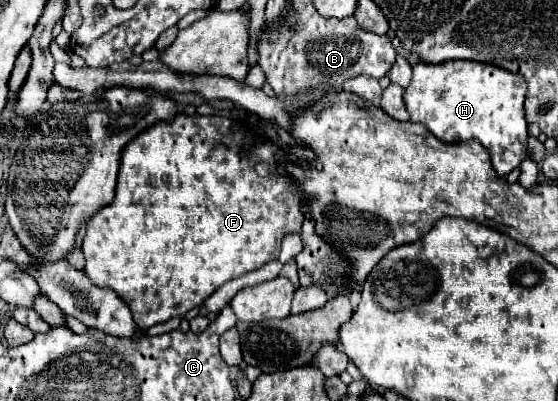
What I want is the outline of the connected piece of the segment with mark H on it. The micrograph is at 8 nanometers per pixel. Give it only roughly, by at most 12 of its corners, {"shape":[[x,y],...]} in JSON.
{"shape":[[417,63],[411,121],[477,139],[499,177],[527,157],[521,75]]}

